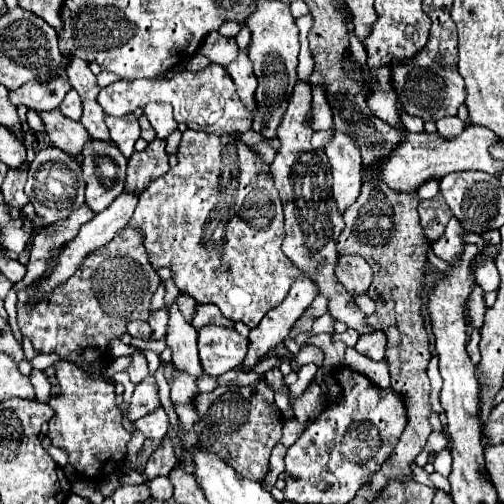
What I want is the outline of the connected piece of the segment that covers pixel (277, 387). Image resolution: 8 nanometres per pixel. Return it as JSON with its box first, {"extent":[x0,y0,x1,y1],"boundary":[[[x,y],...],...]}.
{"extent":[265,367,289,391],"boundary":[[[277,367],[269,369],[269,371],[265,373],[265,379],[267,379],[267,383],[271,385],[273,391],[289,391],[289,387],[283,383],[283,375],[281,375],[281,371],[279,371]]]}

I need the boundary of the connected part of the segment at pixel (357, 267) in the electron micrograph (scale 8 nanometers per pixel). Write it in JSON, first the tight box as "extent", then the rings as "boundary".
{"extent":[335,255,373,295],"boundary":[[[339,255],[337,267],[335,267],[335,277],[351,295],[359,295],[369,289],[373,275],[371,275],[369,263],[363,257]]]}

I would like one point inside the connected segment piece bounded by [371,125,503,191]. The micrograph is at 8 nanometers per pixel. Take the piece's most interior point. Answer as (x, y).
(419, 156)

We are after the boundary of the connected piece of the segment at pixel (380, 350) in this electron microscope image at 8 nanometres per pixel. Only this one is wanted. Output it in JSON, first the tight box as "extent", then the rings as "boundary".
{"extent":[355,331,387,361],"boundary":[[[373,331],[367,335],[361,335],[355,349],[373,361],[381,361],[385,357],[385,347],[387,347],[387,337],[381,331]]]}

